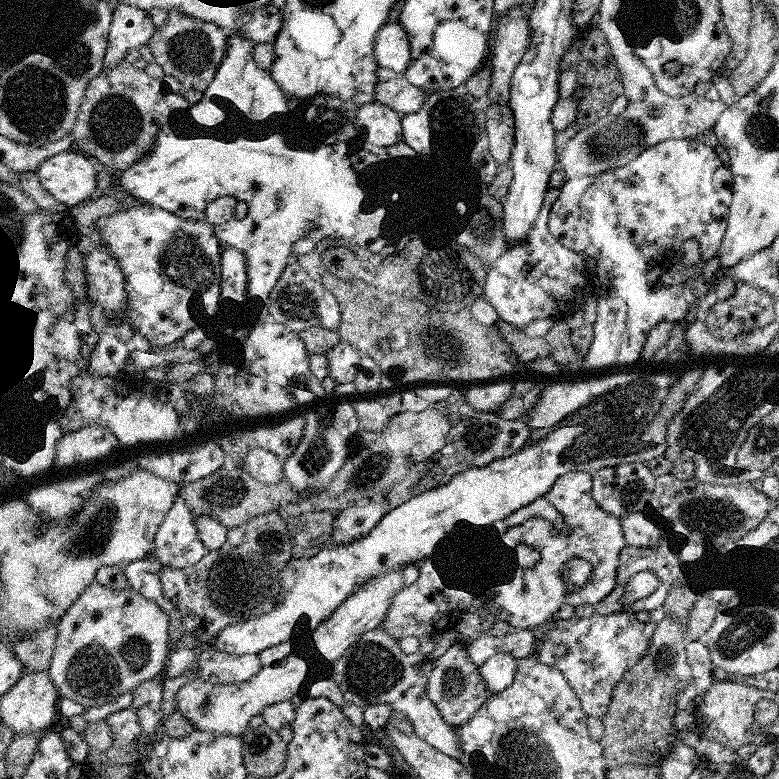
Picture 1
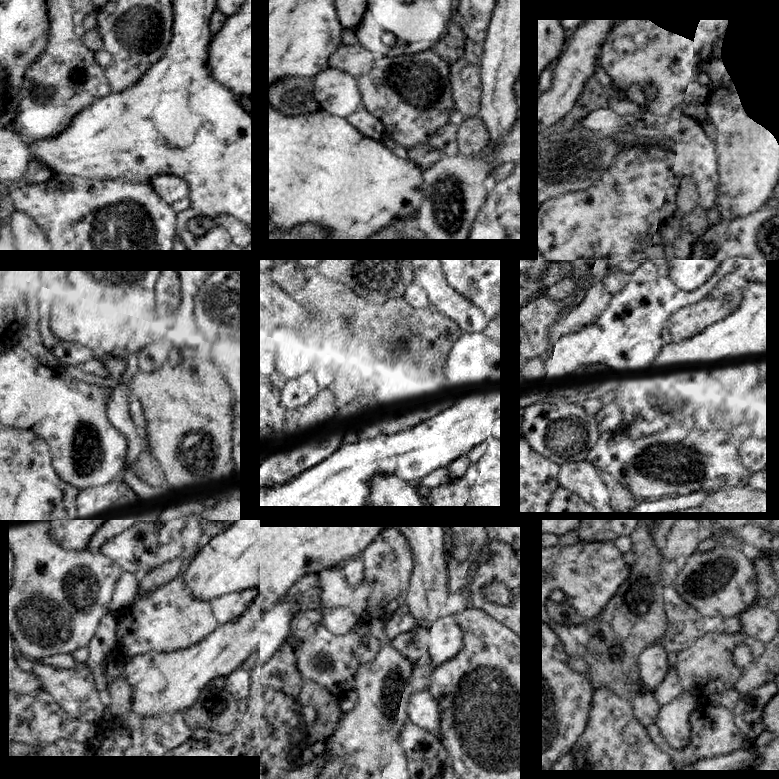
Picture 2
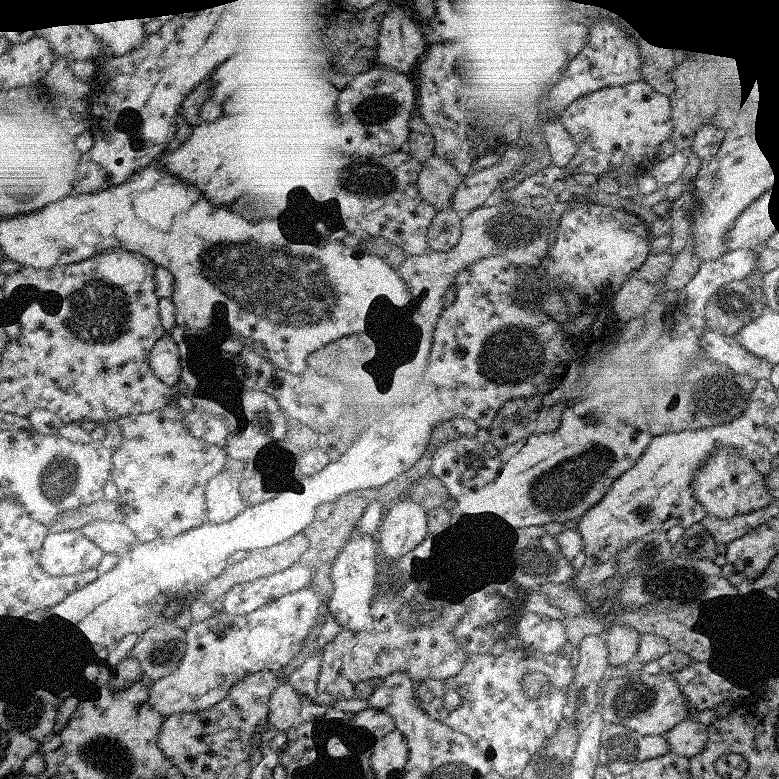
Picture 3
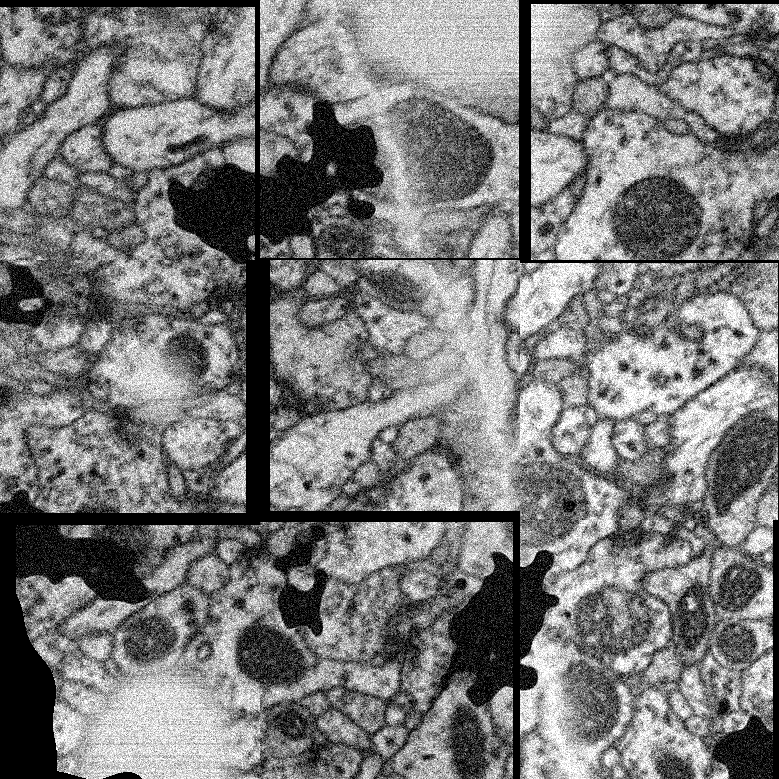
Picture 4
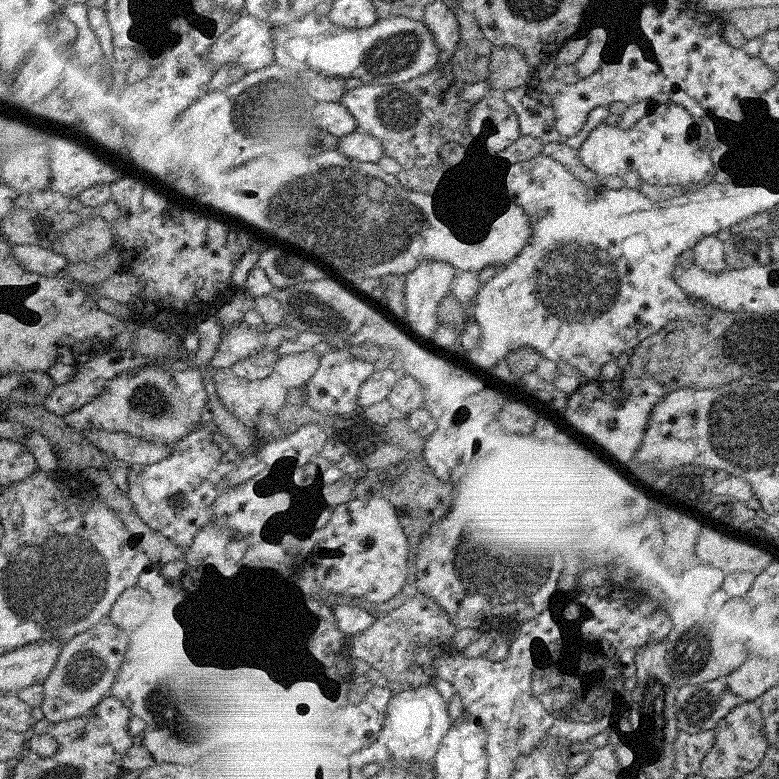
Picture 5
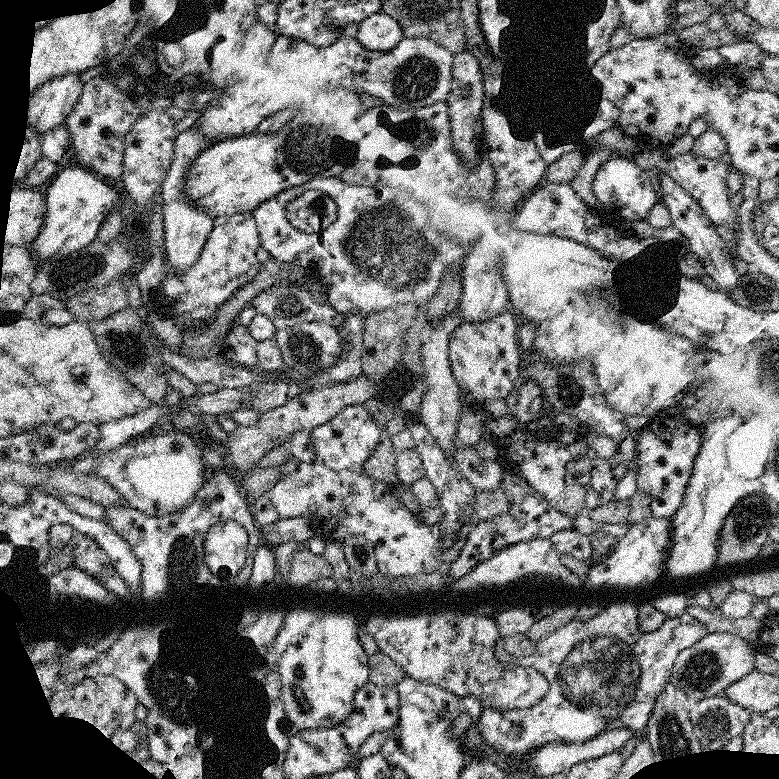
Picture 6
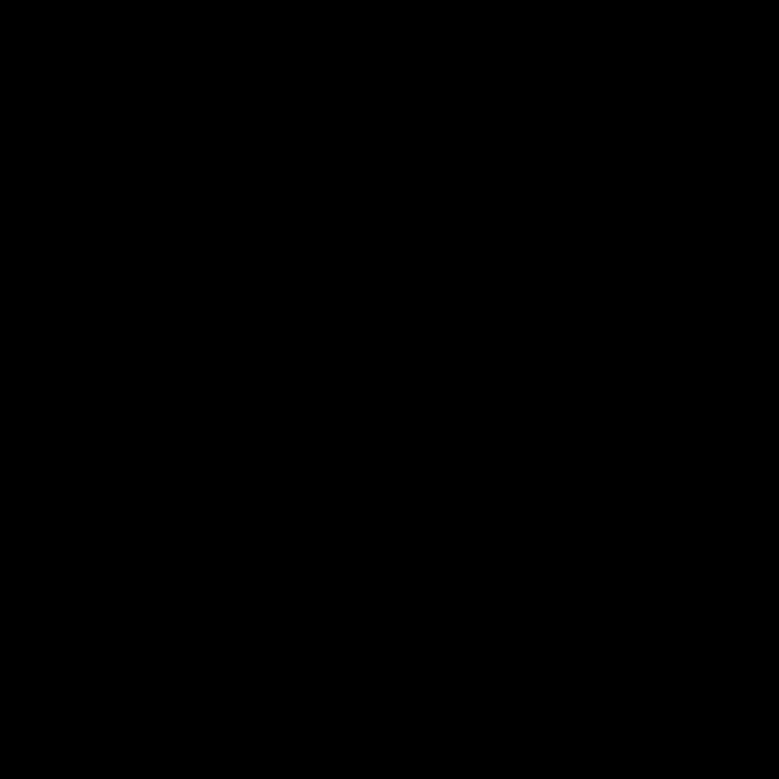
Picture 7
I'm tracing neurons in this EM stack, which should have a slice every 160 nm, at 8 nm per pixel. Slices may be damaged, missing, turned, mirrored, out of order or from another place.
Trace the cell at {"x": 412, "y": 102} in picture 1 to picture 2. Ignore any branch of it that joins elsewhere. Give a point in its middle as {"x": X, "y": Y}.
{"x": 357, "y": 61}

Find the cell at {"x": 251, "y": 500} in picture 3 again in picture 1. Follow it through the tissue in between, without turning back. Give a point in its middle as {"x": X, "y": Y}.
{"x": 376, "y": 408}

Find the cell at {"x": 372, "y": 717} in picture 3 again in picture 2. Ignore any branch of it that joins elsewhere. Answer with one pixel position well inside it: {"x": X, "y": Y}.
{"x": 420, "y": 643}

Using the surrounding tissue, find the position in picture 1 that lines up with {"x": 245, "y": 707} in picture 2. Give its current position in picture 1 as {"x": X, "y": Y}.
{"x": 293, "y": 751}

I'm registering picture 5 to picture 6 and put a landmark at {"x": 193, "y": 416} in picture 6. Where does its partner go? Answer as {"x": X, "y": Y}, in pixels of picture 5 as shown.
{"x": 184, "y": 366}

